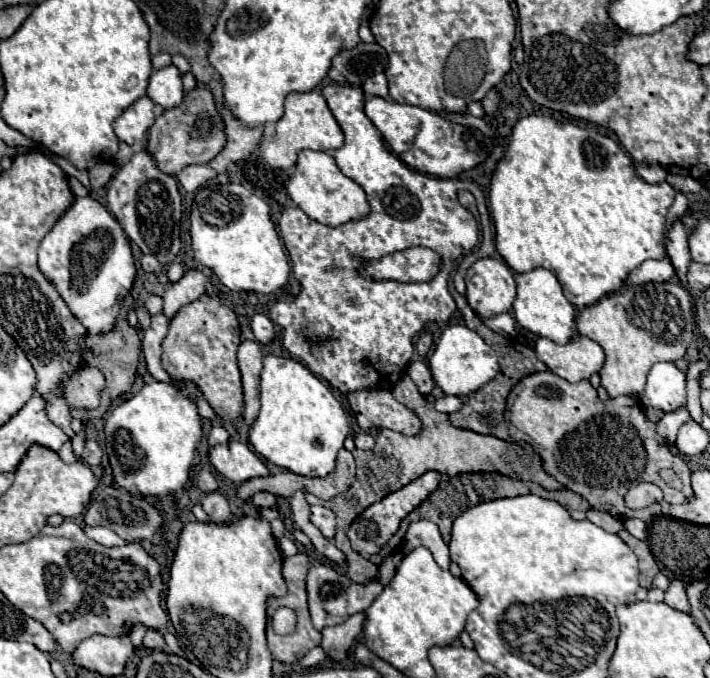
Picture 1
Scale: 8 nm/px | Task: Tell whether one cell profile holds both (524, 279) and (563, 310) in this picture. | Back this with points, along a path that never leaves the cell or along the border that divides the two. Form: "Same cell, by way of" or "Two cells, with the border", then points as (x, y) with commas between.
Same cell, by way of (524, 288), (541, 300), (562, 310)

